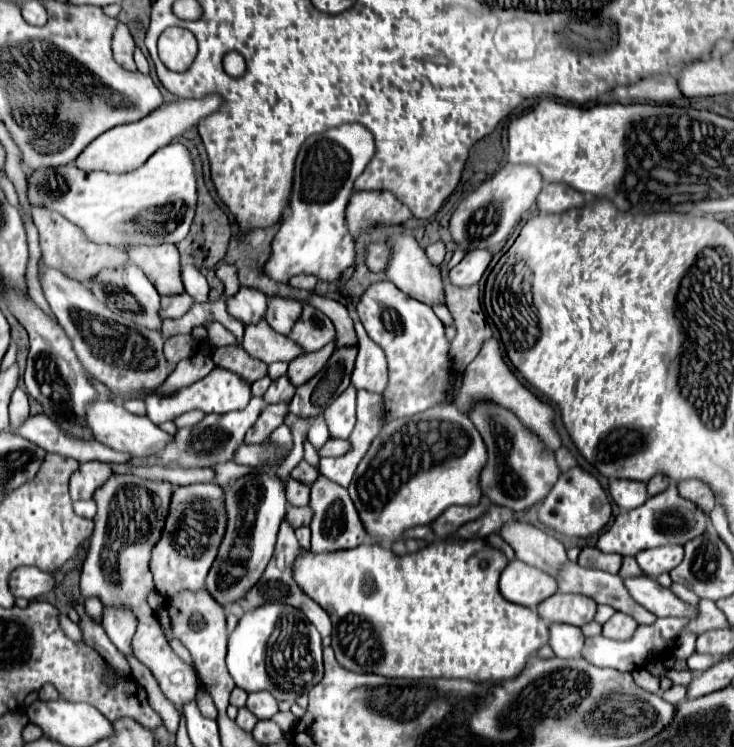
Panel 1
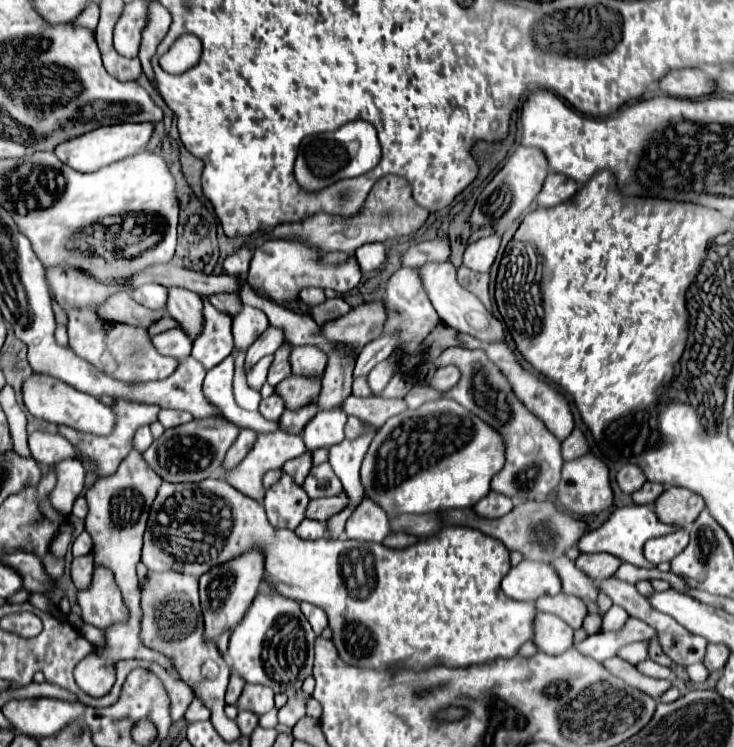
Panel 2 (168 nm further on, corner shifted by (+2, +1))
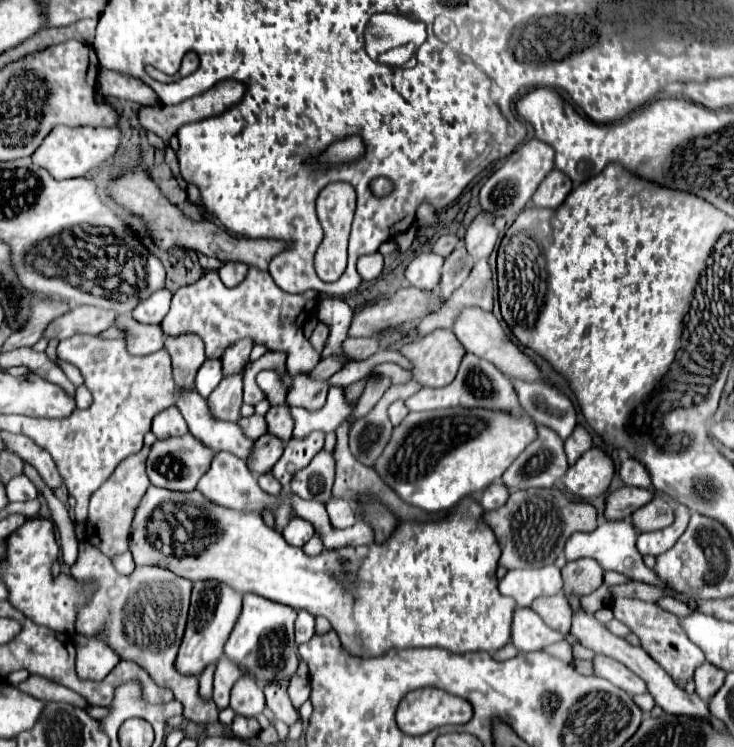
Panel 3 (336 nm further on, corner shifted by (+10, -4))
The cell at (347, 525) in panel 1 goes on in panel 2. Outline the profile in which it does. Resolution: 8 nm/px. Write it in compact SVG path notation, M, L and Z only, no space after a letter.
M328 462L318 464L310 470L310 474L306 476L302 488L306 490L306 494L310 498L320 498L320 496L334 496L342 492L342 484L338 482L338 476L334 474L334 470L330 468Z

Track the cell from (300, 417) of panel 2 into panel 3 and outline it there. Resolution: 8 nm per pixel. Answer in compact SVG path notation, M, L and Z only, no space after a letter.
M272 433L262 435L254 445L254 455L250 457L250 471L254 473L266 473L274 467L274 463L282 457L284 443Z

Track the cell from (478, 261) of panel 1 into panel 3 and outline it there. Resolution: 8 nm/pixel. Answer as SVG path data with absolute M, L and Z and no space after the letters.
M480 213L472 225L466 229L466 249L470 251L470 255L478 261L478 259L488 259L494 243L498 239L498 231L492 225L492 215L488 213Z

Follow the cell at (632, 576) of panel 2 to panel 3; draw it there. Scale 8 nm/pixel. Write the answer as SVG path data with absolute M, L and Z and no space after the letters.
M600 585L596 591L592 591L590 595L584 595L582 597L582 603L584 603L584 609L588 609L588 611L598 611L598 609L602 609L604 605L606 605L606 601L608 601L608 597L610 597L610 585Z

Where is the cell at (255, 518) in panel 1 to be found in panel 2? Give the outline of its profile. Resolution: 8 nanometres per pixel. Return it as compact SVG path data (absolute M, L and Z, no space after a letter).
M250 550L242 558L234 558L226 564L214 566L200 576L200 604L204 614L204 638L216 642L218 636L226 630L234 630L250 608L254 596L258 594L260 582L264 576L264 558L258 550Z

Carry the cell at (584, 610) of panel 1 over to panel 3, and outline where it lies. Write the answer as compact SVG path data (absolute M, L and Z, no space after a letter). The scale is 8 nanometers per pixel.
M554 595L554 597L538 597L532 603L532 609L544 619L544 623L562 635L570 633L570 619L572 619L572 609L566 601L564 595Z

